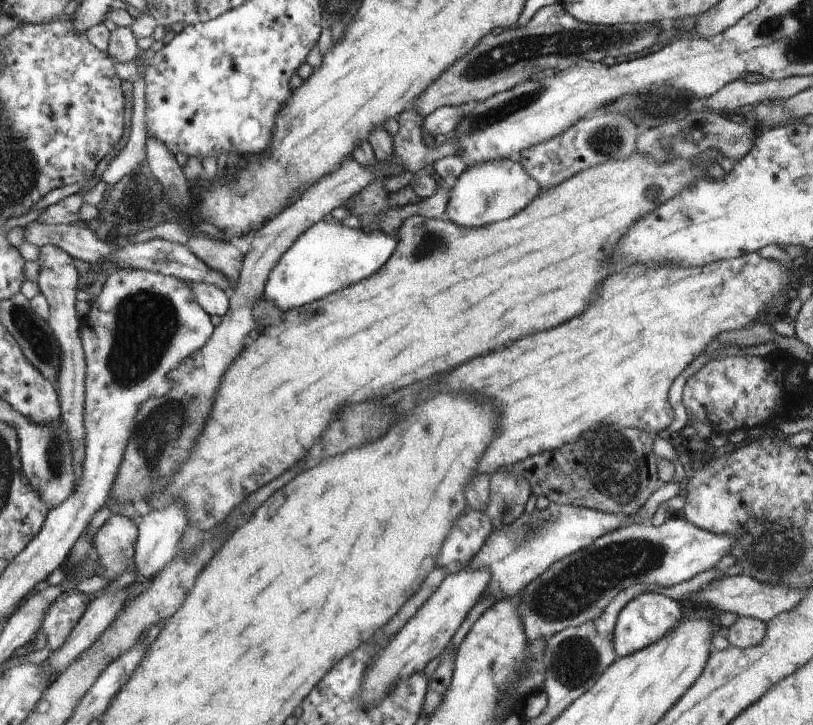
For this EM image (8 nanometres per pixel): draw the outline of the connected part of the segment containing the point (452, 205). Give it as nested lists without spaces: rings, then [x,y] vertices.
[[[511,159],[468,166],[468,169],[451,183],[452,190],[444,217],[466,228],[480,228],[516,216],[540,194],[541,189],[522,165]]]

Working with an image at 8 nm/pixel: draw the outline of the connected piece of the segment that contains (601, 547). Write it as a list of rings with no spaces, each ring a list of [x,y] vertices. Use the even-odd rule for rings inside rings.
[[[666,519],[660,526],[630,524],[597,538],[574,552],[526,585],[518,602],[518,616],[527,641],[554,636],[568,627],[580,626],[602,616],[614,598],[632,584],[671,587],[714,568],[730,554],[736,538],[714,534],[690,524],[686,519]]]

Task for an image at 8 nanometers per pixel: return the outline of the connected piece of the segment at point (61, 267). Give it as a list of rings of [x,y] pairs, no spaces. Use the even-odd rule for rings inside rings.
[[[52,244],[40,247],[36,262],[40,266],[36,282],[38,282],[41,293],[46,297],[49,304],[50,318],[48,322],[54,336],[56,336],[56,340],[58,340],[60,358],[62,358],[58,380],[56,380],[58,396],[61,396],[62,422],[66,425],[68,436],[70,436],[73,447],[76,449],[73,455],[76,457],[77,480],[82,480],[82,464],[84,464],[84,454],[86,454],[86,446],[84,446],[84,438],[86,438],[86,430],[84,430],[86,362],[79,337],[79,320],[76,318],[74,311],[79,274],[74,259],[65,250]]]

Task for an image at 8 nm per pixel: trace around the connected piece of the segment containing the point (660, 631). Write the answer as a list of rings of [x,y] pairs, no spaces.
[[[644,592],[640,596],[636,596],[618,614],[616,628],[614,628],[614,638],[612,638],[616,656],[633,655],[634,652],[640,652],[646,646],[662,640],[668,632],[672,632],[672,628],[678,626],[680,620],[684,620],[684,613],[675,600],[655,592]]]

